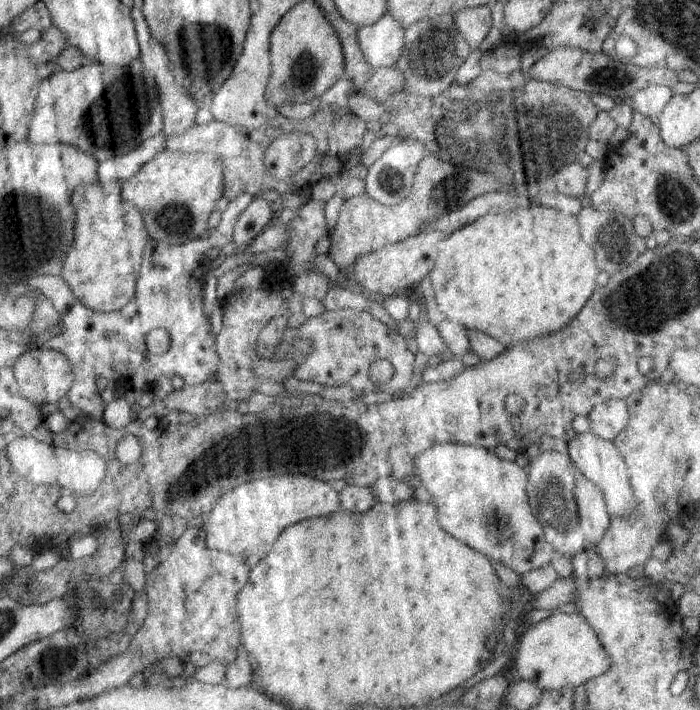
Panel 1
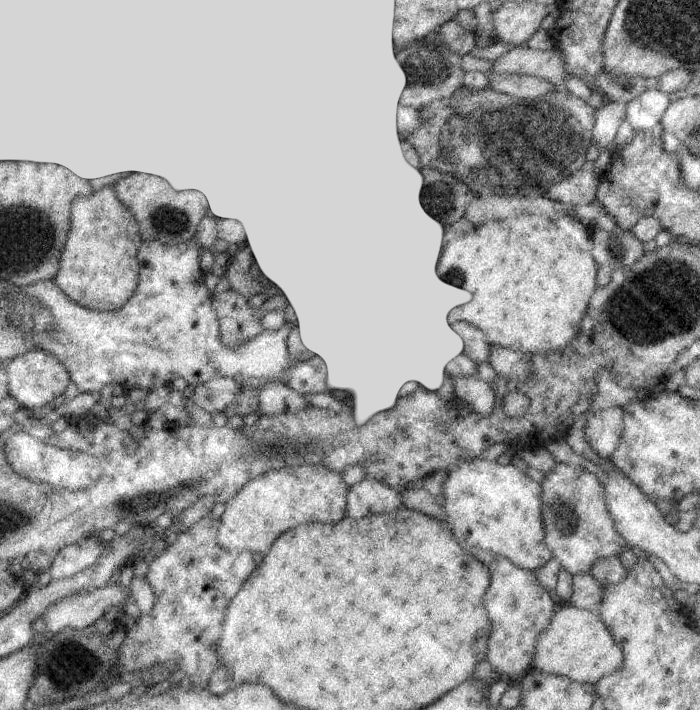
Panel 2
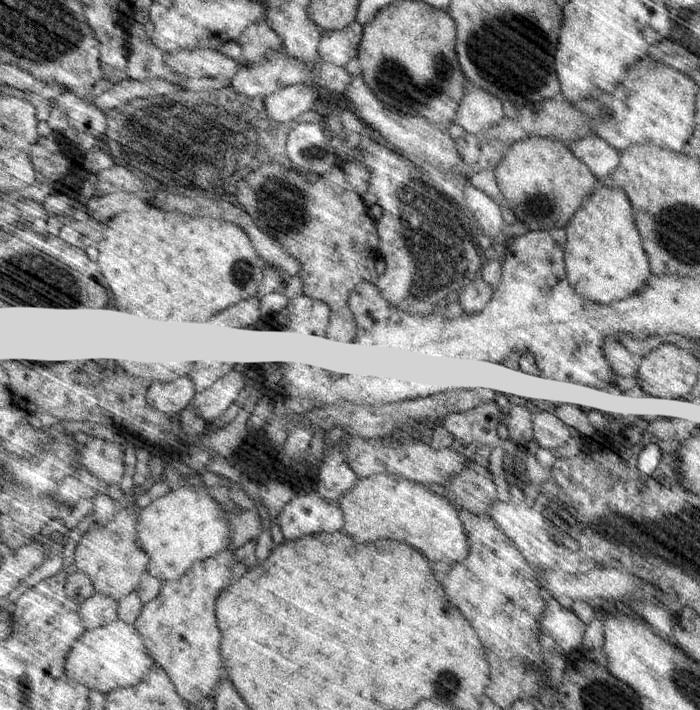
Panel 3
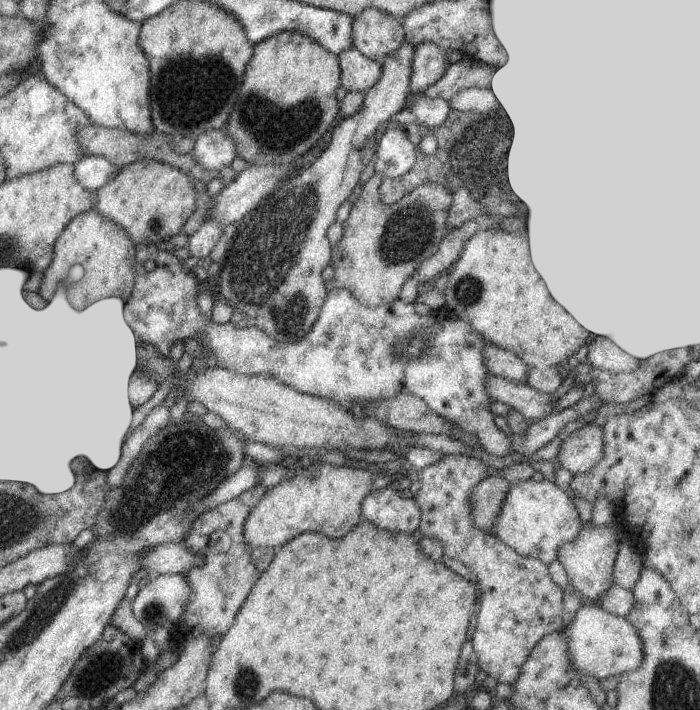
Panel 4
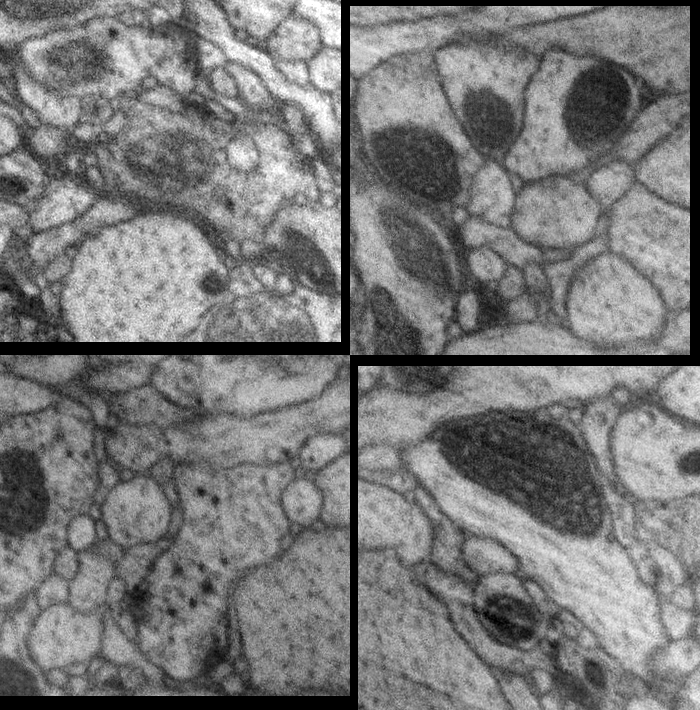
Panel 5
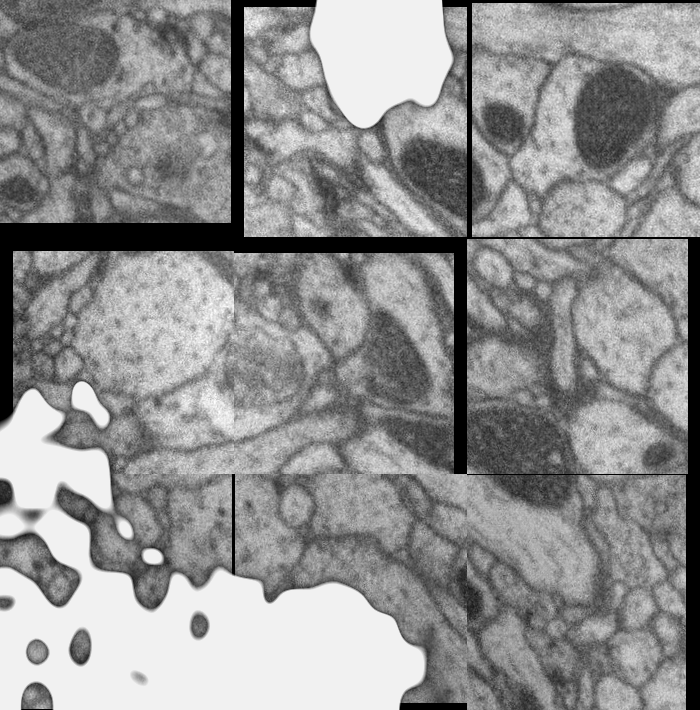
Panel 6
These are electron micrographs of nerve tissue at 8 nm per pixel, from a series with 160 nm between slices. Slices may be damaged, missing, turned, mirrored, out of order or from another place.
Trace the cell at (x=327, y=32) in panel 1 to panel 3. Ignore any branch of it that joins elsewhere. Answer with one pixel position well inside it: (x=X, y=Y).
(x=408, y=50)

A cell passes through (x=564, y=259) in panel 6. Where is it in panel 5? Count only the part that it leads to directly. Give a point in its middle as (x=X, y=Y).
(x=475, y=233)

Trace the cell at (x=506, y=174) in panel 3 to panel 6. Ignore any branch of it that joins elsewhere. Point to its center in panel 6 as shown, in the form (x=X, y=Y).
(x=586, y=216)

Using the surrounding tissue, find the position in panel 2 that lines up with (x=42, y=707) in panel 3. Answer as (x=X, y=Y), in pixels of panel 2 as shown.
(x=656, y=694)

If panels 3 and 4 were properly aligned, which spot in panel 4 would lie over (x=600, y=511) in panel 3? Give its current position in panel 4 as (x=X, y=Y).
(x=97, y=494)

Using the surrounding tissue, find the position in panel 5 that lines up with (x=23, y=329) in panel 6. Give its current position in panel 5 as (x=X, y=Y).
(x=1, y=301)

